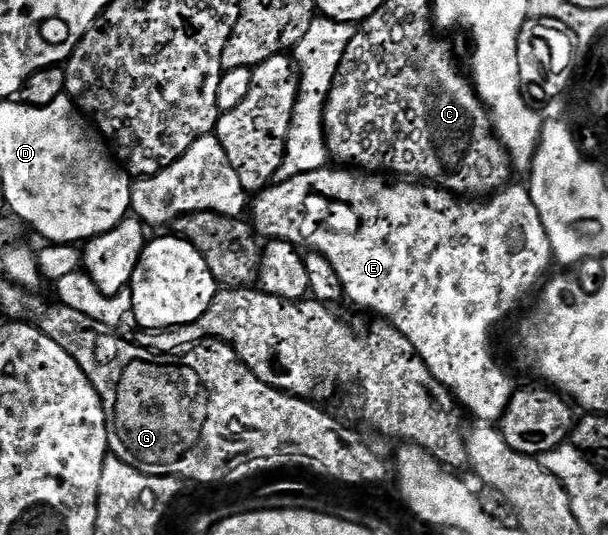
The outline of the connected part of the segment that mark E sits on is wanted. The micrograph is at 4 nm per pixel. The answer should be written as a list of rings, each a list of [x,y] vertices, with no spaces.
[[[334,168],[338,169],[304,171],[304,175],[267,185],[252,201],[254,232],[262,239],[307,245],[307,250],[324,255],[340,275],[347,302],[367,309],[408,338],[428,371],[471,409],[479,422],[501,422],[516,382],[494,358],[490,332],[521,303],[525,293],[533,294],[543,284],[554,261],[548,231],[544,231],[529,188],[511,183],[485,199],[467,199],[414,179],[385,181],[378,177],[382,175],[357,177],[349,168]]]

